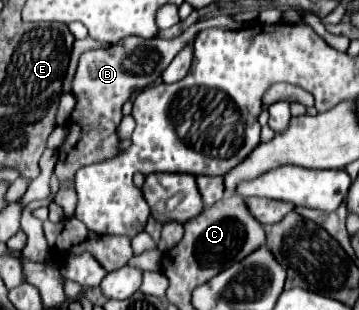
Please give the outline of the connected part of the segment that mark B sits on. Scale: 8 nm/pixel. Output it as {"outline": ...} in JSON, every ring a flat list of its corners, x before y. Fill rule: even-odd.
{"outline":[[137,35,125,37,115,45,91,49,85,51,79,57,77,73,71,83,71,93,75,95,77,103,71,113,71,125,65,141,57,149,57,163,55,163,55,175,59,179,59,191,55,195,55,203,63,207,65,217,73,217,75,205,77,205,77,193,75,193,75,173,93,163,103,163,107,159,117,157,119,151,119,135,117,127,123,119,123,103,141,87,151,85,155,79,161,77,163,69,173,61,177,55,177,47,185,45,187,41,177,39,143,39]]}

